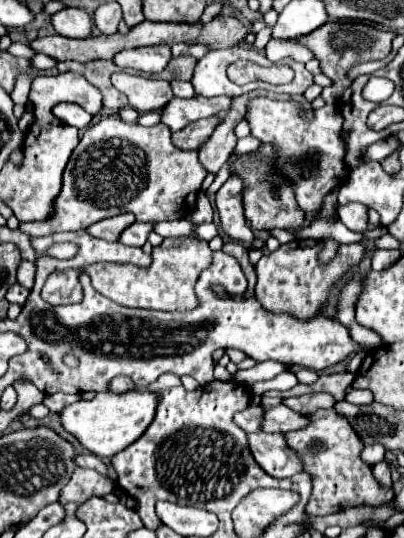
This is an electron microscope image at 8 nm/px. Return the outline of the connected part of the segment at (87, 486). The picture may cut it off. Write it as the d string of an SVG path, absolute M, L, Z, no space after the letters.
M77 467L73 471L73 477L69 479L69 483L61 489L61 497L59 503L65 509L65 513L75 513L75 509L93 495L107 495L115 491L115 483L97 473L95 469L83 469Z

